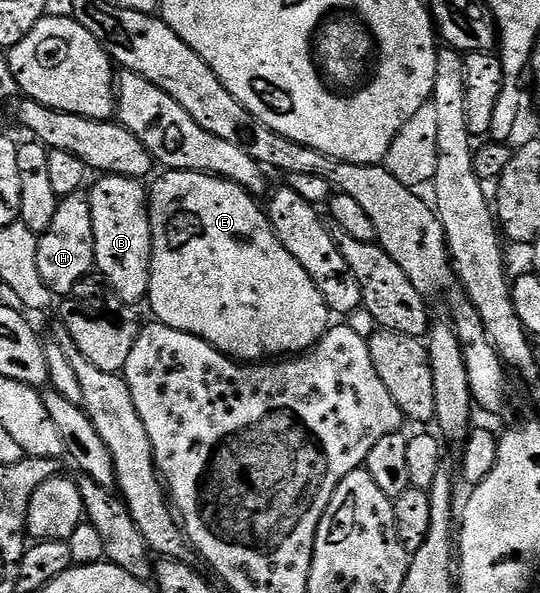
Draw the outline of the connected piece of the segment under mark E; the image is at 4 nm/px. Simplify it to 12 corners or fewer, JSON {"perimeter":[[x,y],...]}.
{"perimeter":[[166,171],[148,193],[155,322],[239,363],[332,314],[253,196]]}

